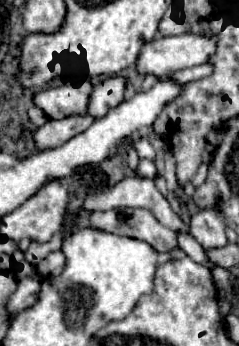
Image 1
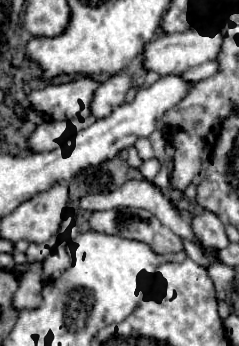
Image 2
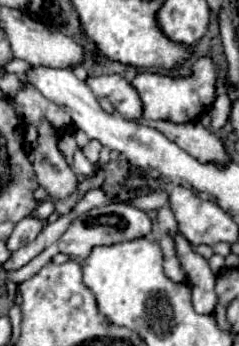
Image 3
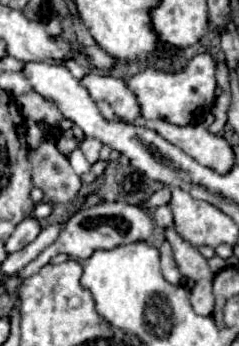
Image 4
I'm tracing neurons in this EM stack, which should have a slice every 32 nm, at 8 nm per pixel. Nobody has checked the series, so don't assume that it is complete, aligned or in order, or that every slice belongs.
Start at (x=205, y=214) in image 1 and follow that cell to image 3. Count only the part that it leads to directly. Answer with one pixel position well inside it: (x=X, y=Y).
(x=26, y=230)

